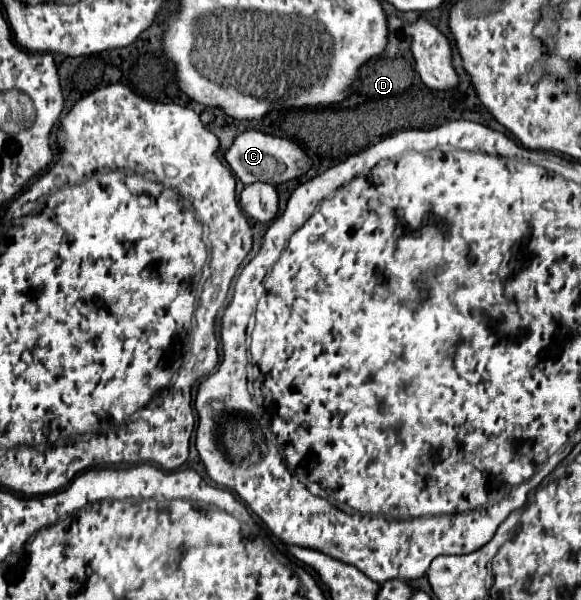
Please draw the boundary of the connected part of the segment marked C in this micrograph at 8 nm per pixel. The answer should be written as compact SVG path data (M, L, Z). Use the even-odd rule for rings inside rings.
M260 131L238 133L234 137L234 141L232 141L232 145L226 149L224 159L230 165L232 173L244 185L256 183L256 181L270 183L270 185L286 183L286 181L290 181L290 179L294 179L298 175L304 175L312 165L308 155L294 141L282 139L282 137L272 137L272 135L266 135L266 133L260 133Z

